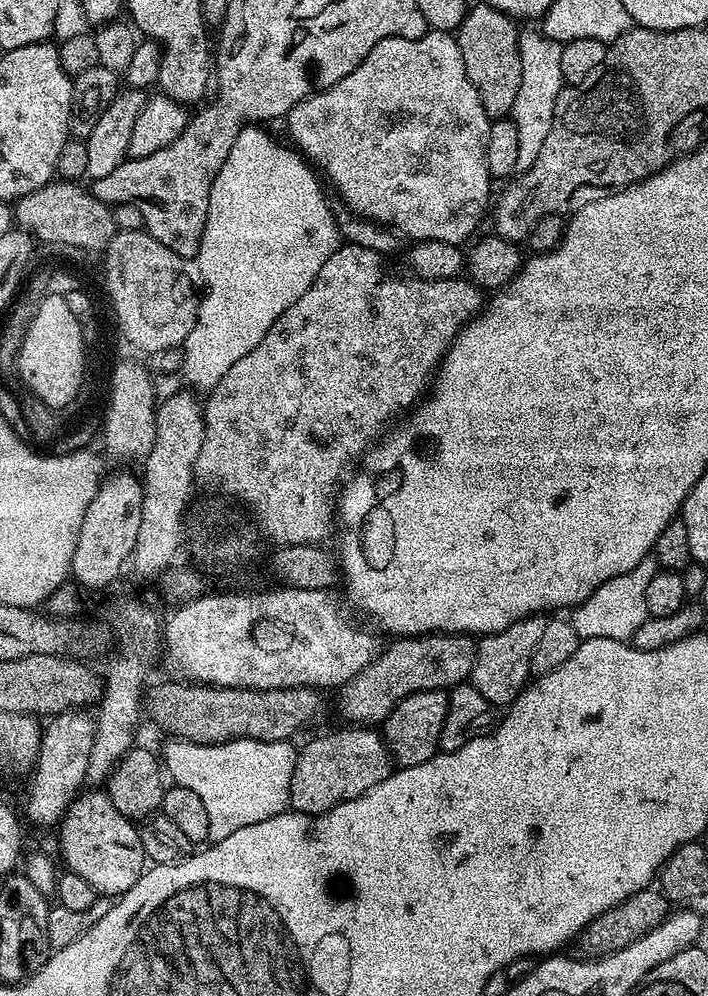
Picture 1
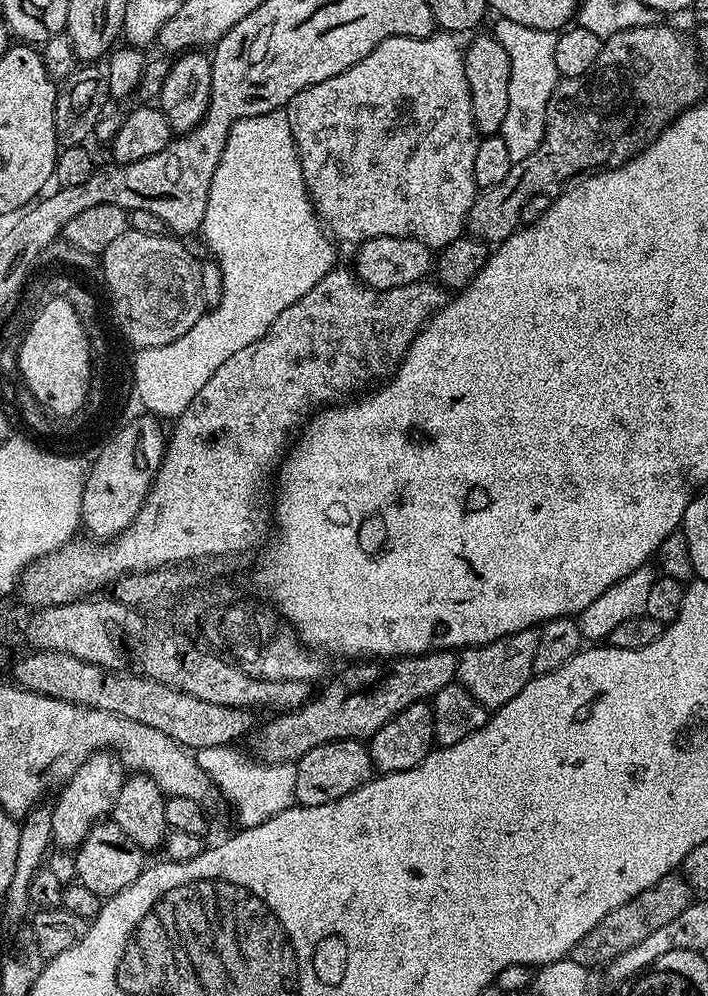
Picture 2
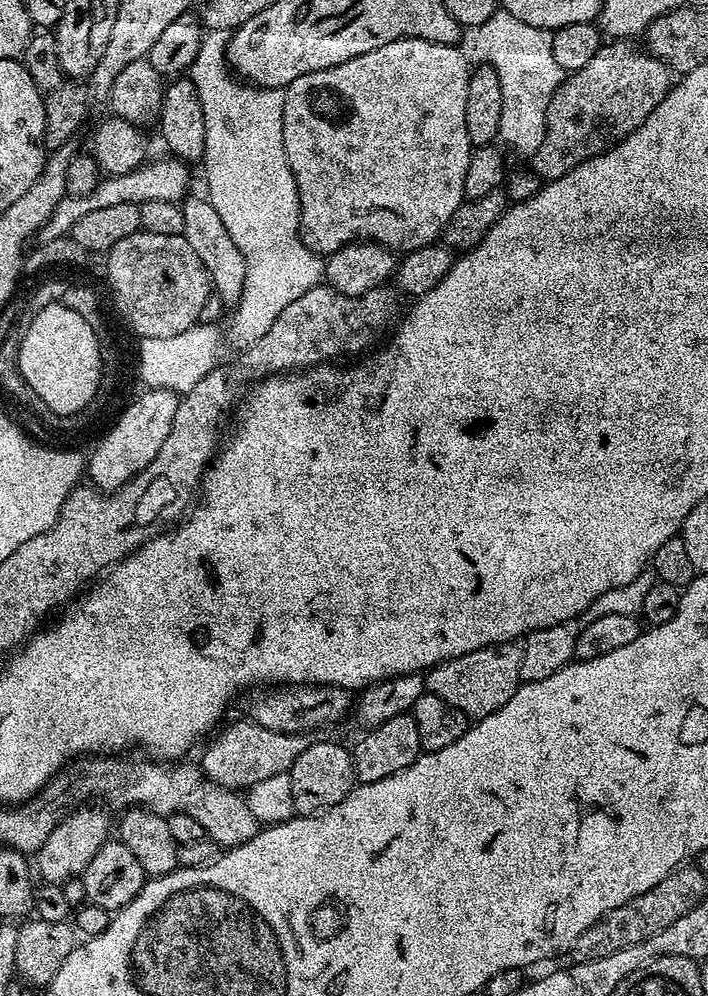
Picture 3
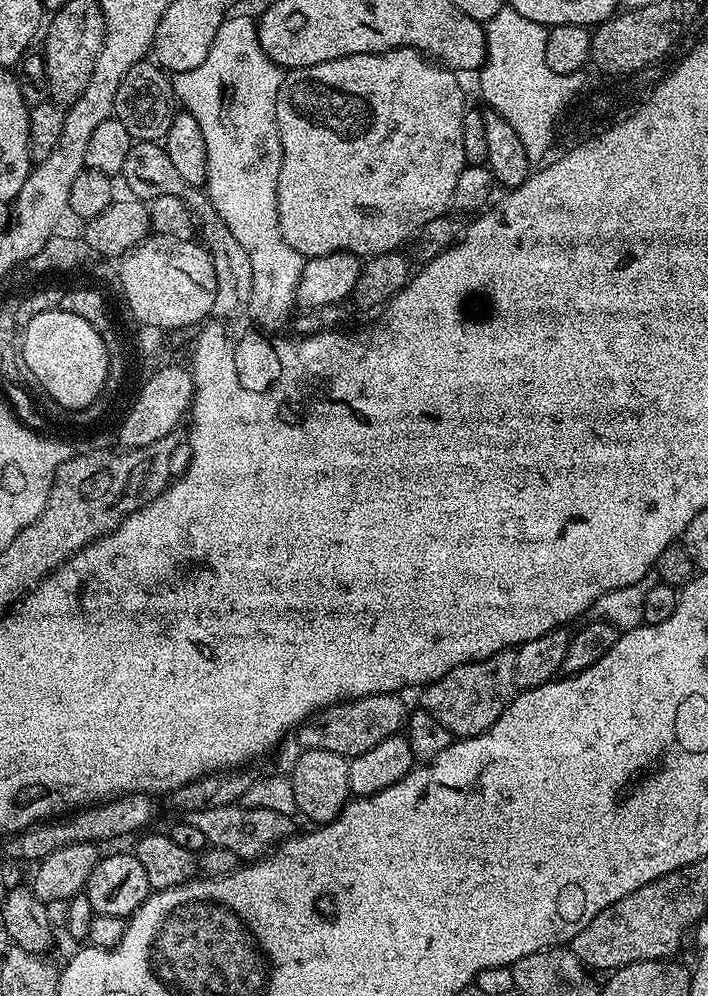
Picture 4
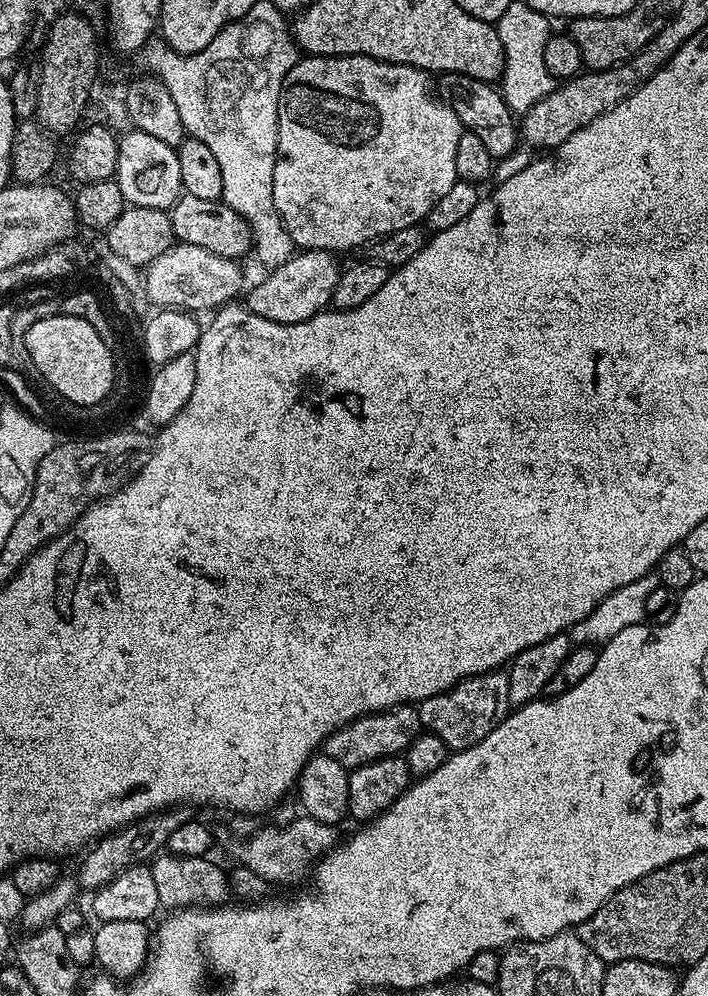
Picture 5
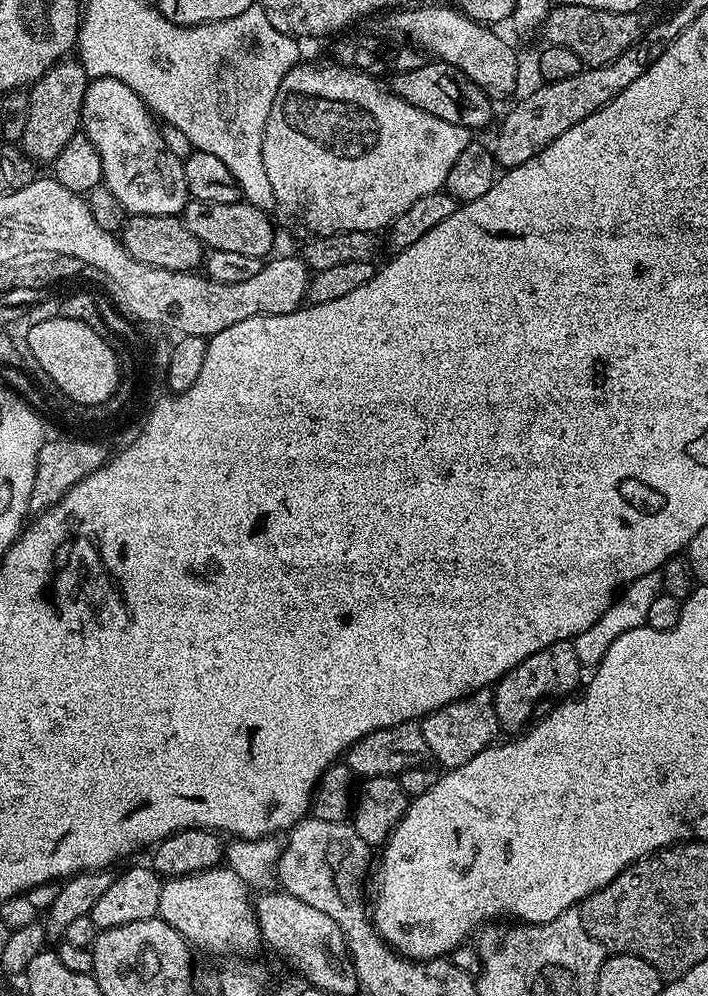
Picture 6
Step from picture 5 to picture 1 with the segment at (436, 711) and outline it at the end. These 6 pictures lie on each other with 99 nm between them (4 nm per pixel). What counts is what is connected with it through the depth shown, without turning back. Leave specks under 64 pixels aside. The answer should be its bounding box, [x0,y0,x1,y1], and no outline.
[470,615,548,706]

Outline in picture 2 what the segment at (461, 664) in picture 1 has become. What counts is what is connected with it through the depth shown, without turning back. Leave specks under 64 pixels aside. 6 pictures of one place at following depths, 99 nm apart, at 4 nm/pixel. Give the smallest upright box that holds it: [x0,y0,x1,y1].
[251,650,457,764]

